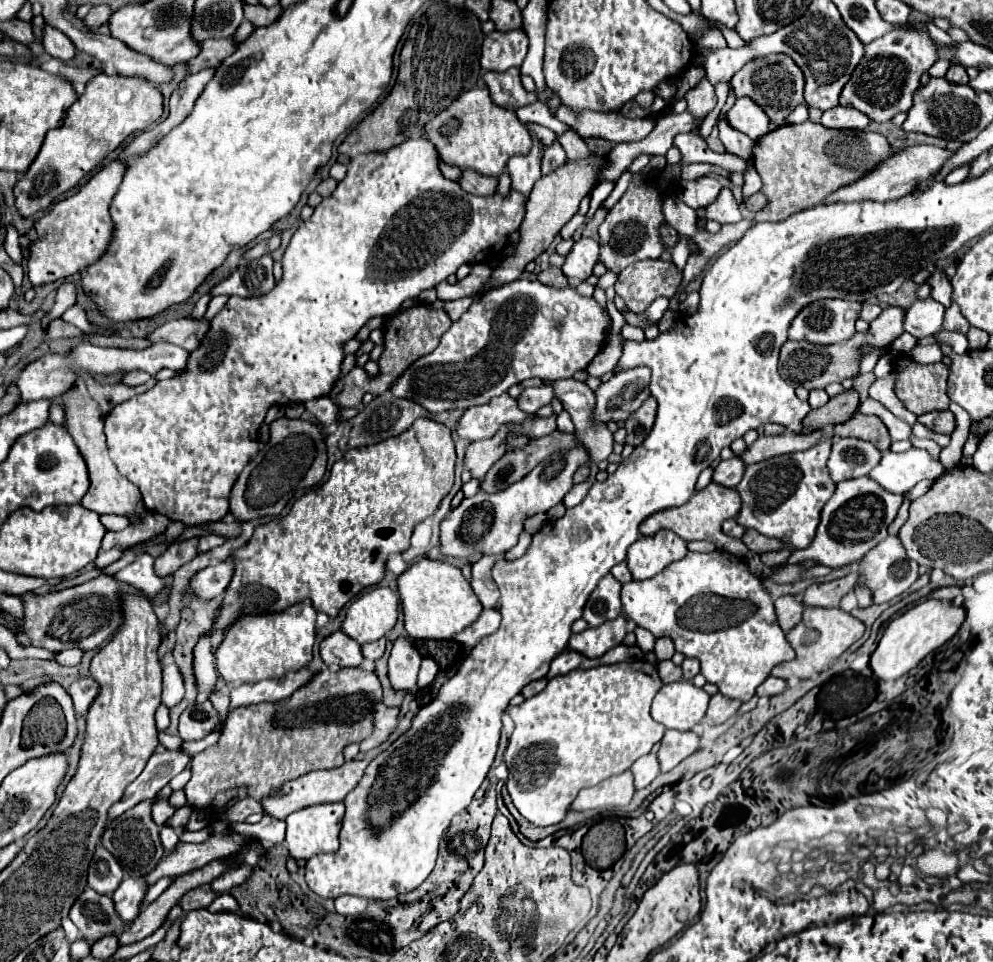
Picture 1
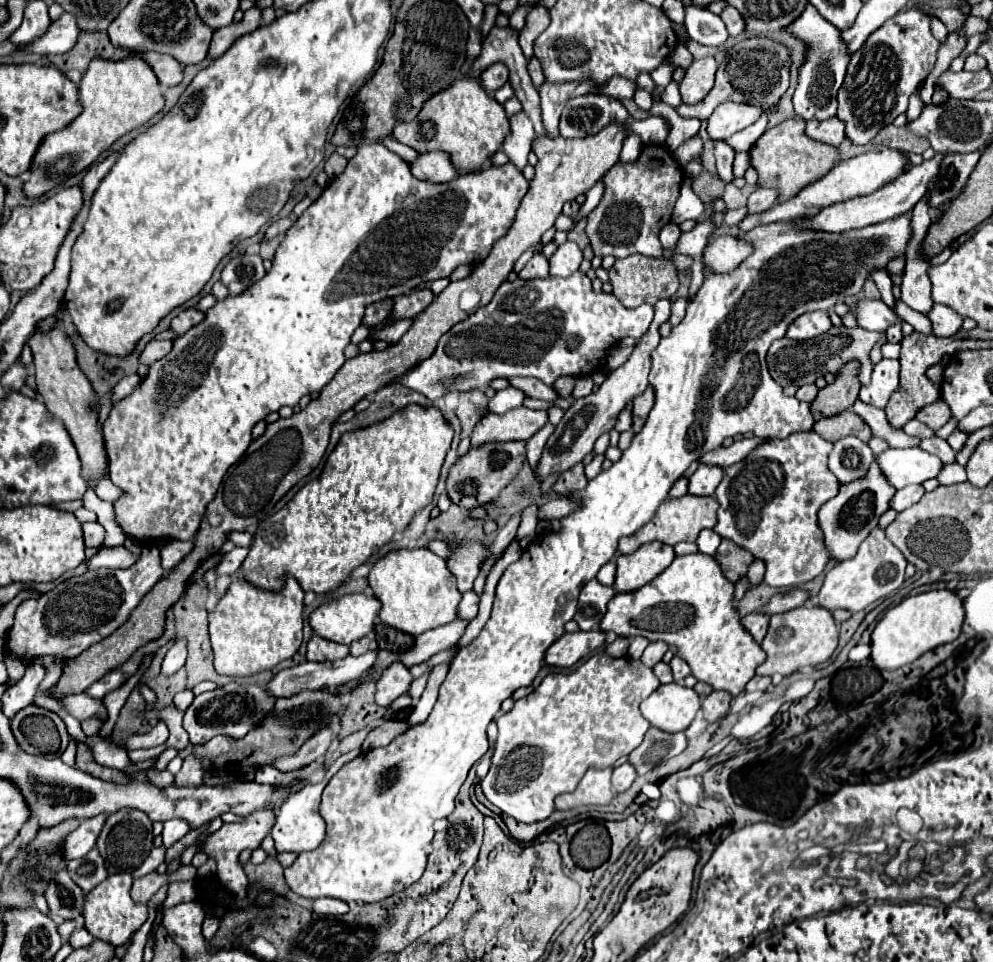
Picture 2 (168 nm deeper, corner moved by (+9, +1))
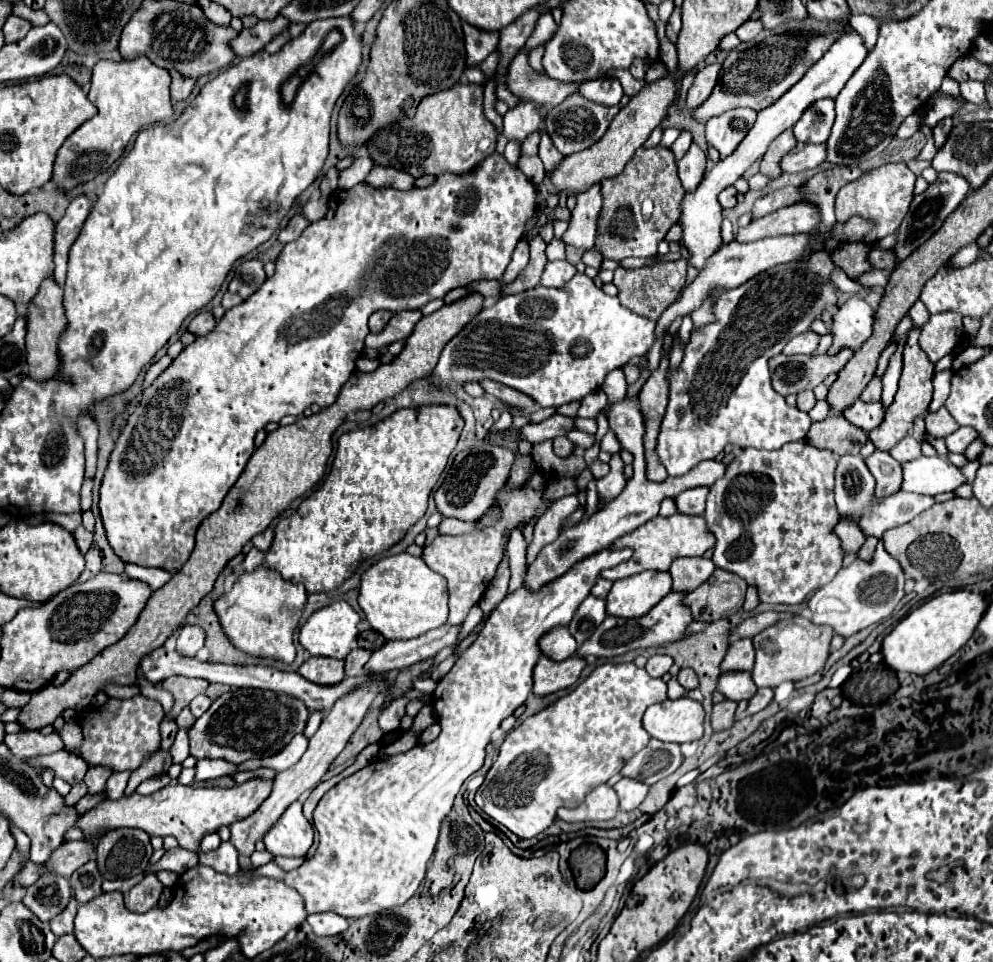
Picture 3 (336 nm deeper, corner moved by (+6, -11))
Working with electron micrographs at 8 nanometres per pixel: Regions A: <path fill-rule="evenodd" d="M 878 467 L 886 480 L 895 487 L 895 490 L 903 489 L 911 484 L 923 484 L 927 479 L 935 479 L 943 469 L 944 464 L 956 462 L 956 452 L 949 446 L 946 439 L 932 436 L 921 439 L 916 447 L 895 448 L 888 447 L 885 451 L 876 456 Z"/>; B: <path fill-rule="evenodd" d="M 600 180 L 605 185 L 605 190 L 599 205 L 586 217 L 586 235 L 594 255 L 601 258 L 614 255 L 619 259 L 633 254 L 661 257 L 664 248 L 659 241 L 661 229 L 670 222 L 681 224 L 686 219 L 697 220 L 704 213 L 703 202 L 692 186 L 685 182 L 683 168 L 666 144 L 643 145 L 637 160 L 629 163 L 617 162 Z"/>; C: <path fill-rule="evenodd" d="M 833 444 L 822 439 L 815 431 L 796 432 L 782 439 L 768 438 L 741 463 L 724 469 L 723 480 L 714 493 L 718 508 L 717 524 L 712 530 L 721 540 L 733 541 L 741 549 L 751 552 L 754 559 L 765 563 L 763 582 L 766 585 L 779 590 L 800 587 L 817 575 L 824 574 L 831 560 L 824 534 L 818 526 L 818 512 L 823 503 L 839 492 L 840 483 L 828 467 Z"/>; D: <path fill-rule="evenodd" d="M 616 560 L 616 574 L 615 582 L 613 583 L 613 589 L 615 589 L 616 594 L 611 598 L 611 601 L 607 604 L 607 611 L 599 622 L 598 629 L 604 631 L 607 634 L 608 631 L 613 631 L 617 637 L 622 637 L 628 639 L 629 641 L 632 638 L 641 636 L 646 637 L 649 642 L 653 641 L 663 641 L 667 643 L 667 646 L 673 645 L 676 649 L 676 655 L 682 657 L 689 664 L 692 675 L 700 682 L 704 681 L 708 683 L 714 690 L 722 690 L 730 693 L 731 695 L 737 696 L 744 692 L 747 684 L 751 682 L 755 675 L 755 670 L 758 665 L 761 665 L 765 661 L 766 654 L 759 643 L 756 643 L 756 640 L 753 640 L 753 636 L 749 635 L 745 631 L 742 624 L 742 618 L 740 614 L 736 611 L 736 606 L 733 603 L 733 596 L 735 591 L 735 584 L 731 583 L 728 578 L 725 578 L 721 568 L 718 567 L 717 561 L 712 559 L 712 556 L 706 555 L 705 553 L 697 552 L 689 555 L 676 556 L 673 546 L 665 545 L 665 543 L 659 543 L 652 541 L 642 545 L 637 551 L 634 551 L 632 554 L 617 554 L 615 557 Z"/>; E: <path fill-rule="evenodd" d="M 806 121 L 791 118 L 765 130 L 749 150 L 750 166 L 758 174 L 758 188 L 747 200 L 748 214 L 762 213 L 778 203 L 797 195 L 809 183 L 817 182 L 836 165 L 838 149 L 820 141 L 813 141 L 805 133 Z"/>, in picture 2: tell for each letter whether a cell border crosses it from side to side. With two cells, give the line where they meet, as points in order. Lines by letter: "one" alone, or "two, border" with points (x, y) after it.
A: two, border (918, 447), (934, 454), (943, 464)
B: two, border (685, 182), (680, 185), (679, 194), (672, 208), (672, 221)
C: one
D: two, border (675, 555), (671, 562), (651, 581), (637, 590), (616, 593)
E: two, border (758, 187), (772, 187), (778, 193), (778, 201)

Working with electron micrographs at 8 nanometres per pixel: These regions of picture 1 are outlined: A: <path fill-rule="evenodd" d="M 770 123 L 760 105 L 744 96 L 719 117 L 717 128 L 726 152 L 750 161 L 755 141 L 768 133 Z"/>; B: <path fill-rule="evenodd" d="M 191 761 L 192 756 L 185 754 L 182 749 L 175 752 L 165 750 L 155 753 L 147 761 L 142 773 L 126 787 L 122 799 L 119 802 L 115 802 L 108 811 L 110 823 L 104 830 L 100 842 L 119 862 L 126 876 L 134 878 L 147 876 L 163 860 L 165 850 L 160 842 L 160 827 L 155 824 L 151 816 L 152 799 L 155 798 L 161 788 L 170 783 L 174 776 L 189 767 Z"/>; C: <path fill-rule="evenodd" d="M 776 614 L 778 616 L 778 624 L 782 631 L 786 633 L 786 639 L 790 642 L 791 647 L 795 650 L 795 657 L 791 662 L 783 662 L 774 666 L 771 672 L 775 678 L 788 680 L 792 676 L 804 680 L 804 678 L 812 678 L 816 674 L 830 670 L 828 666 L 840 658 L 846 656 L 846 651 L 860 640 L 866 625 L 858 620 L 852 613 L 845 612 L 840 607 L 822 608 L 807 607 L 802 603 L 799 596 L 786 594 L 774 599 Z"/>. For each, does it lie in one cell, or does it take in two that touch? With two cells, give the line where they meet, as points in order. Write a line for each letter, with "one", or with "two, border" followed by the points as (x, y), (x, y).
A: two, border (724, 113), (727, 122), (731, 126), (746, 133), (754, 141)
B: two, border (151, 800), (144, 799), (134, 807), (130, 807), (110, 820)
C: two, border (807, 607), (802, 612), (801, 619), (787, 632)

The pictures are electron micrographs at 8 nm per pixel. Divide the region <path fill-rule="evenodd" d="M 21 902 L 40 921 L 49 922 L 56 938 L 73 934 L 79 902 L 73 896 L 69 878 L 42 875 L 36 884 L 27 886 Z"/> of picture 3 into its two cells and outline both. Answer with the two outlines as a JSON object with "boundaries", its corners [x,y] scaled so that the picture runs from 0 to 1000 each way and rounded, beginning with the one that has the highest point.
{"boundaries":[[[[45,909],[36,919],[27,921],[21,938],[40,957],[51,958],[69,942],[73,931],[69,913]]],[[[76,931],[72,932],[72,938],[61,951],[56,954],[51,955],[50,965],[52,970],[56,975],[62,974],[64,972],[74,971],[75,968],[75,954],[78,951],[78,945],[80,943],[80,938]]]]}

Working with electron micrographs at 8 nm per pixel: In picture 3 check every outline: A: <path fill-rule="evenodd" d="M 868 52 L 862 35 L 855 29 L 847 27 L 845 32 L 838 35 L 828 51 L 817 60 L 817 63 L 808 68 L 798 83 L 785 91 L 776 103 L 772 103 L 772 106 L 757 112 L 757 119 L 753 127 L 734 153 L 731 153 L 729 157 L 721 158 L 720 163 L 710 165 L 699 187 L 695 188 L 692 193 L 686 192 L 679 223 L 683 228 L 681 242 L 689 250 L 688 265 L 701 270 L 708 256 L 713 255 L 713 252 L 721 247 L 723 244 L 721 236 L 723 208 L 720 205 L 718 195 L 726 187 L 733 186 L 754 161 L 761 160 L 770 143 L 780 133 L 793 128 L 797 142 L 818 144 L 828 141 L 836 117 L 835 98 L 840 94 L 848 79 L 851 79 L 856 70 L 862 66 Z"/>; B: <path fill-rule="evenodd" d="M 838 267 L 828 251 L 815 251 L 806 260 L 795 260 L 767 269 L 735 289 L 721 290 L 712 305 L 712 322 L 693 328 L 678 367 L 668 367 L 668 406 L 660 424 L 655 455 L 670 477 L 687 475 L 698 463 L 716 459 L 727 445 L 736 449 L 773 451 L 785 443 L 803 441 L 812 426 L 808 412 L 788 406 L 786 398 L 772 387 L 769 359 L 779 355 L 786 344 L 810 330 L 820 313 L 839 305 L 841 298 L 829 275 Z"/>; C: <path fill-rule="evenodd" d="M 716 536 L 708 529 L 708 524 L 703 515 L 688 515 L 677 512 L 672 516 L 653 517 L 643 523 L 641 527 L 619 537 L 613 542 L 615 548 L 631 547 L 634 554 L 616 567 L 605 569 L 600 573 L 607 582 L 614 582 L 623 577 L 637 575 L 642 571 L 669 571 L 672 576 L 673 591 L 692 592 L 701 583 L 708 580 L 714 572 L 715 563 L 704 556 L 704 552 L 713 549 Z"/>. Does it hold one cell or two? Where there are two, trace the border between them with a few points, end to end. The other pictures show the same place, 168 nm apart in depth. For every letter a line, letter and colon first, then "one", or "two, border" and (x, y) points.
A: two, border (834, 98), (823, 97), (812, 102), (803, 111), (793, 127)
B: one
C: two, border (703, 556), (680, 556), (669, 566), (669, 570)

